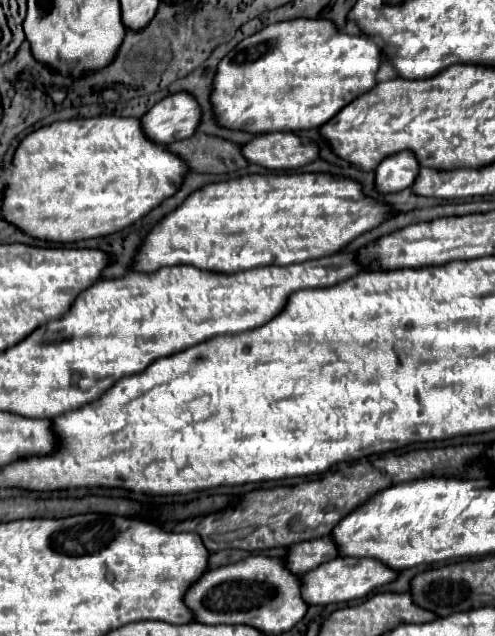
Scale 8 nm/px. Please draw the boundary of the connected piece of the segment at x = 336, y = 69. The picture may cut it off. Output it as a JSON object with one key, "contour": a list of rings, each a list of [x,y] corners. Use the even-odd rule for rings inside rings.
{"contour":[[[297,18],[277,22],[261,32],[241,40],[217,66],[209,102],[219,126],[229,130],[245,130],[251,134],[267,132],[299,132],[323,126],[341,108],[375,86],[375,72],[383,62],[381,48],[365,36],[337,34],[329,20]]]}

